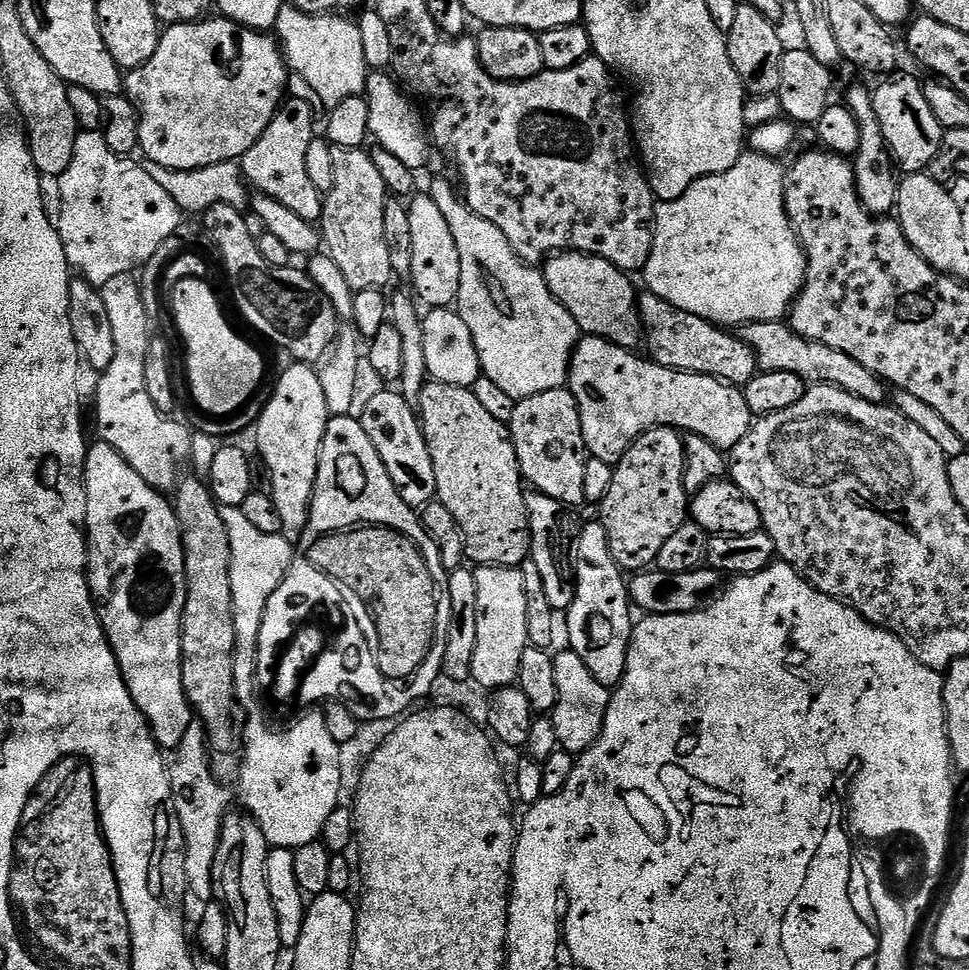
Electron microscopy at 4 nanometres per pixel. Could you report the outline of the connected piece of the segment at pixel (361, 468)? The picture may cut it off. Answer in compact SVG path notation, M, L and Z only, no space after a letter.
M355 415L332 416L320 447L312 507L307 518L307 529L296 542L297 553L304 555L308 539L315 531L334 531L339 526L355 526L372 520L396 520L396 528L404 528L404 532L416 537L431 564L439 565L438 546L434 546L430 534L426 534L417 509L402 502L402 494L398 494L390 474L386 474L386 466L382 466L382 458L378 458L378 450L374 450L370 434L366 434Z

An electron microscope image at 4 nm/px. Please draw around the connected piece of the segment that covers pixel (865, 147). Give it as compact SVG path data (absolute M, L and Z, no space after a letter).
M852 88L848 92L846 103L854 118L858 118L858 126L862 130L862 142L858 144L852 165L856 175L856 193L862 206L871 216L887 217L896 207L896 199L900 193L900 180L892 152L882 134L882 126L878 126L878 114L874 114L872 92L869 89Z

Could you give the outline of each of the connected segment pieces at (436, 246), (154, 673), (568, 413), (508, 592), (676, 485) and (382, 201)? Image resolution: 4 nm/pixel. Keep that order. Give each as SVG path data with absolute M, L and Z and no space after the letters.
M416 194L411 197L407 210L411 225L413 242L413 270L410 279L415 295L421 305L428 304L429 309L447 308L455 305L458 286L460 285L460 259L458 246L454 246L454 234L450 234L450 222L438 210L431 195Z
M99 442L93 443L88 450L88 457L84 463L84 485L86 486L86 522L84 527L88 534L88 585L92 591L92 599L96 605L96 612L100 616L100 625L104 627L104 633L108 636L108 645L112 648L112 653L116 655L116 660L120 663L120 672L124 676L126 686L142 714L148 719L148 724L152 728L152 737L156 739L161 749L174 750L186 738L186 730L194 722L192 705L188 703L188 695L182 686L182 618L184 617L184 607L186 606L186 594L188 593L188 583L184 575L186 566L184 565L184 533L180 530L180 523L176 517L176 509L171 503L168 504L163 495L154 491L134 470L130 470L128 463L117 454L110 446Z
M567 387L555 388L546 390L546 394L534 394L525 400L517 400L511 407L510 427L521 477L535 491L565 506L583 505L585 499L582 485L589 457L586 455L582 418L574 394Z
M520 568L475 569L478 582L478 643L474 645L472 679L490 690L517 683L522 654L530 647L526 630L526 586Z
M651 428L628 447L619 464L612 469L610 490L598 505L598 522L606 530L610 554L625 573L635 574L651 569L662 546L690 516L690 493L684 485L684 436L675 428Z
M333 148L334 154L334 186L324 196L324 209L318 221L318 231L322 237L326 255L338 262L338 270L346 282L350 282L353 293L375 288L387 289L387 284L394 280L390 266L390 255L383 237L383 219L390 193L386 182L382 182L382 174L378 174L378 166L374 166L371 155L364 148Z

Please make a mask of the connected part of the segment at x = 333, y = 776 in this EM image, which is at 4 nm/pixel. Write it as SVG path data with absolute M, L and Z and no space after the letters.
M221 508L222 522L226 522L228 533L230 534L230 594L234 598L234 606L236 607L236 661L234 662L234 682L236 683L236 698L239 707L248 715L248 721L242 724L242 748L244 744L244 765L240 768L240 796L244 799L243 807L248 810L256 810L252 808L260 808L258 811L258 819L261 828L264 829L264 836L267 838L272 848L290 848L297 849L306 846L310 842L321 839L326 826L326 818L330 818L330 814L338 807L338 790L339 790L339 748L340 745L334 742L334 738L330 738L330 730L326 730L326 718L323 711L308 712L293 728L288 728L285 732L275 732L270 725L264 721L264 708L260 705L261 697L258 695L258 685L256 683L256 659L258 658L258 638L260 637L260 623L264 617L266 610L266 602L270 602L270 594L274 594L274 590L278 590L278 586L284 580L284 575L288 572L288 568L294 562L294 544L293 541L287 540L283 534L262 534L262 530L256 529L246 514L242 514L240 508Z

